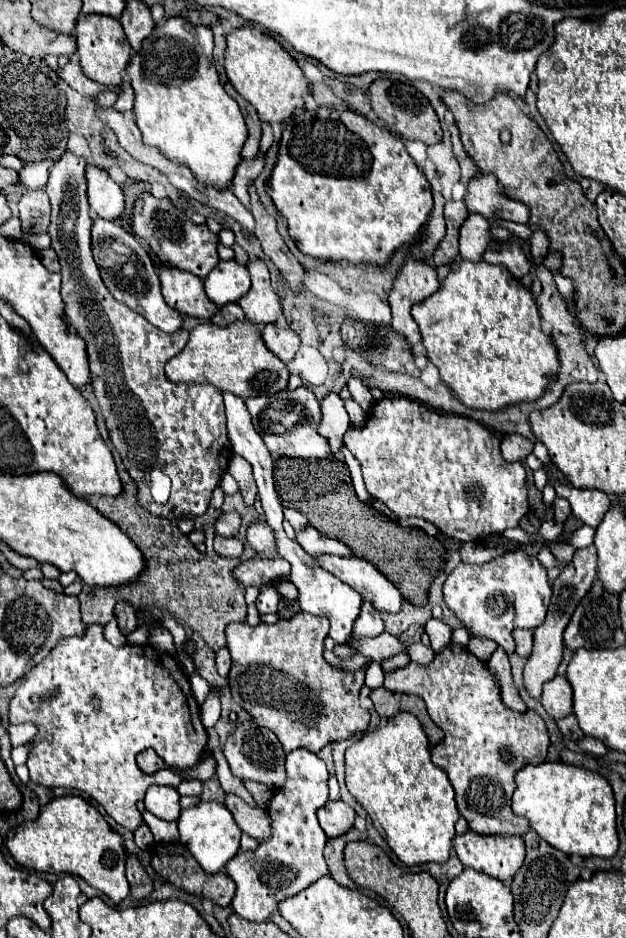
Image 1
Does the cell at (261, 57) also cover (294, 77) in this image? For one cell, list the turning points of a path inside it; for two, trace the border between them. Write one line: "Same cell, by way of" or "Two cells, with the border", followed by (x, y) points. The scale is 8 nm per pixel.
Same cell, by way of (282, 70), (294, 72)

